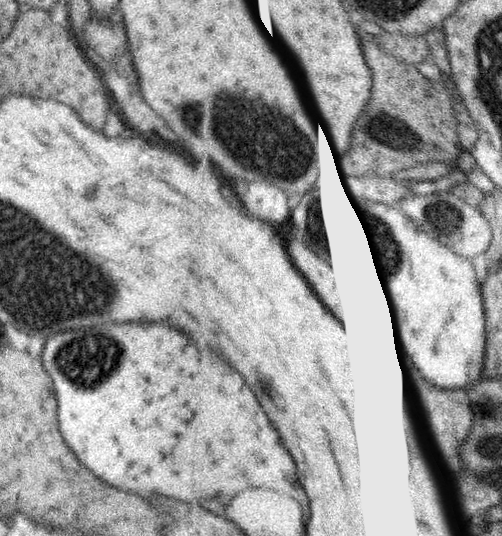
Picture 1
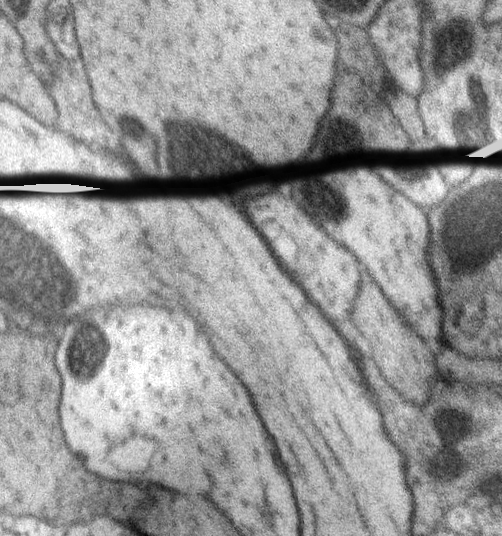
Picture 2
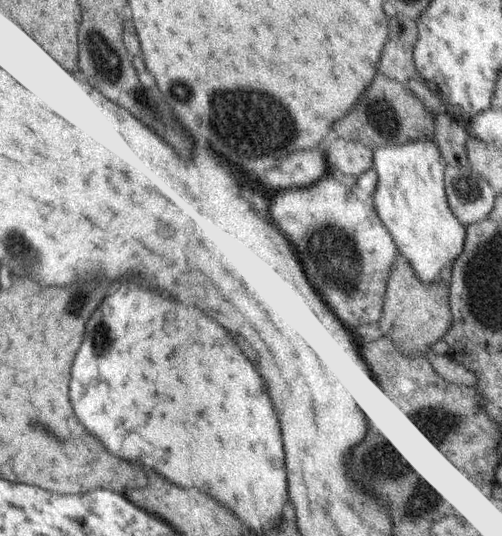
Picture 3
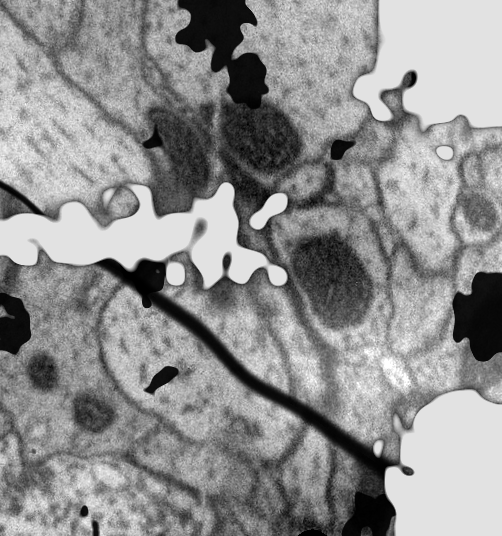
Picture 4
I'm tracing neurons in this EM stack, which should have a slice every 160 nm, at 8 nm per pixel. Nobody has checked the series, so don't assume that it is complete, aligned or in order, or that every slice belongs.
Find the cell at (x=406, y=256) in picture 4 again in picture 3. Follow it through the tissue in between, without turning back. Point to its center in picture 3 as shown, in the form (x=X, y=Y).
(x=416, y=316)

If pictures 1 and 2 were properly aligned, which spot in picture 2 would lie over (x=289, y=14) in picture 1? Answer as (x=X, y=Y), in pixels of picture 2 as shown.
(x=263, y=11)

